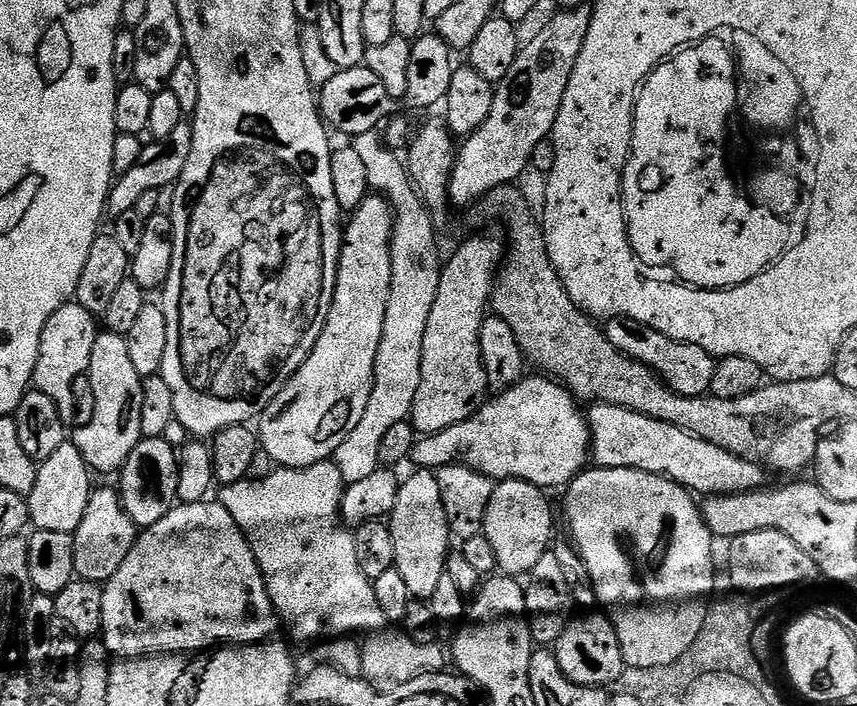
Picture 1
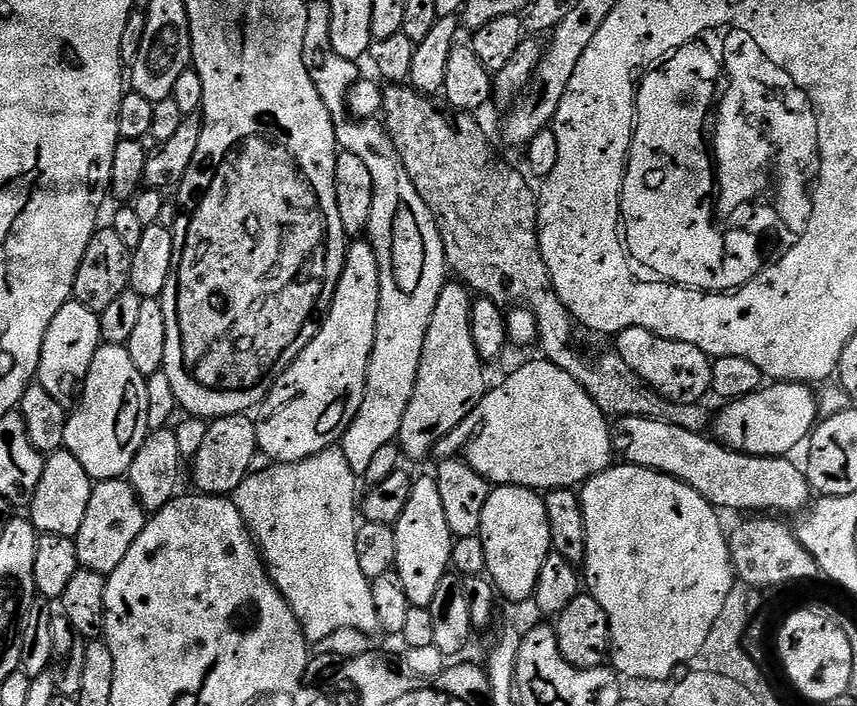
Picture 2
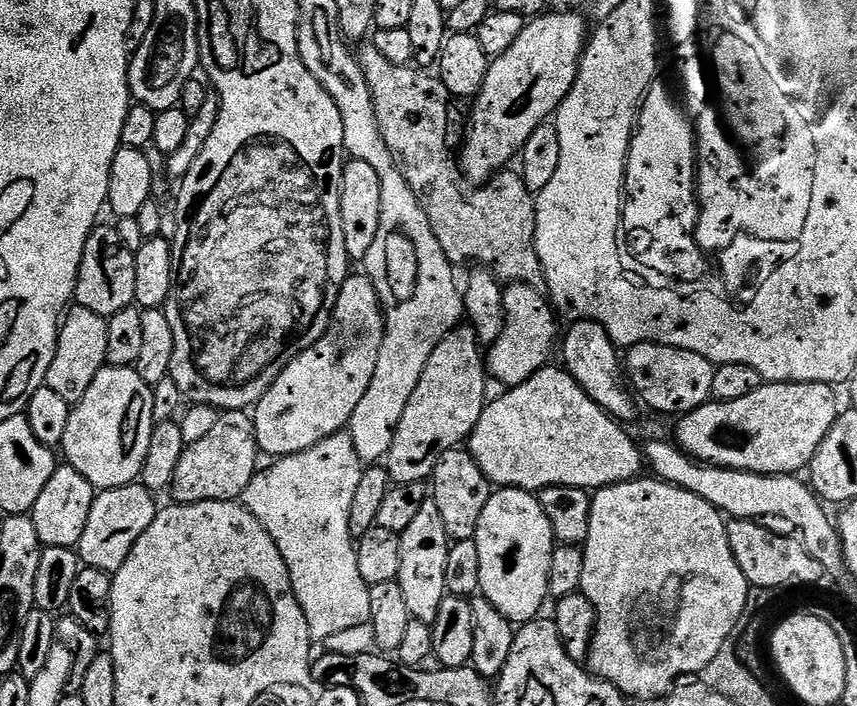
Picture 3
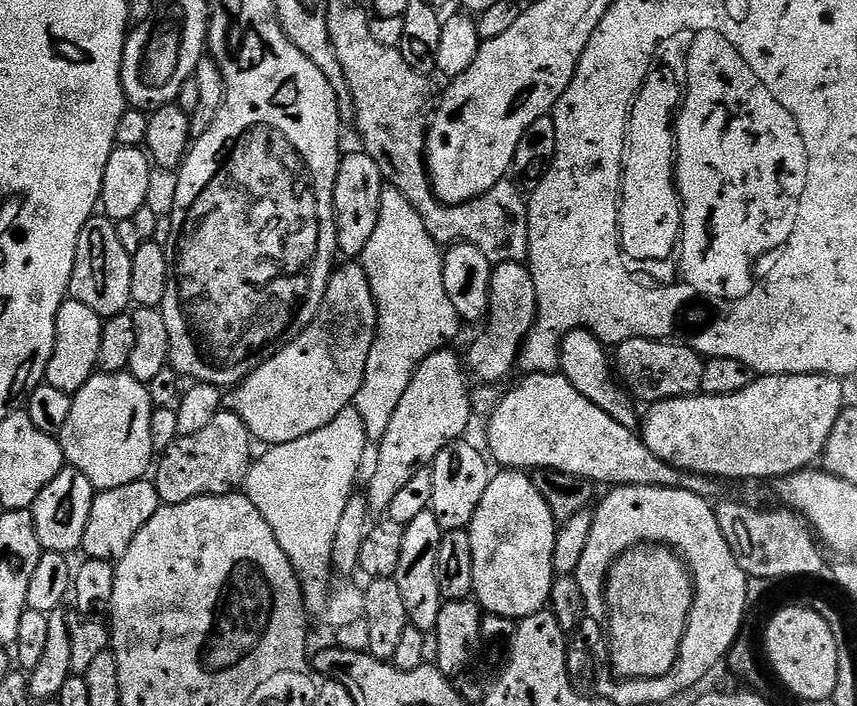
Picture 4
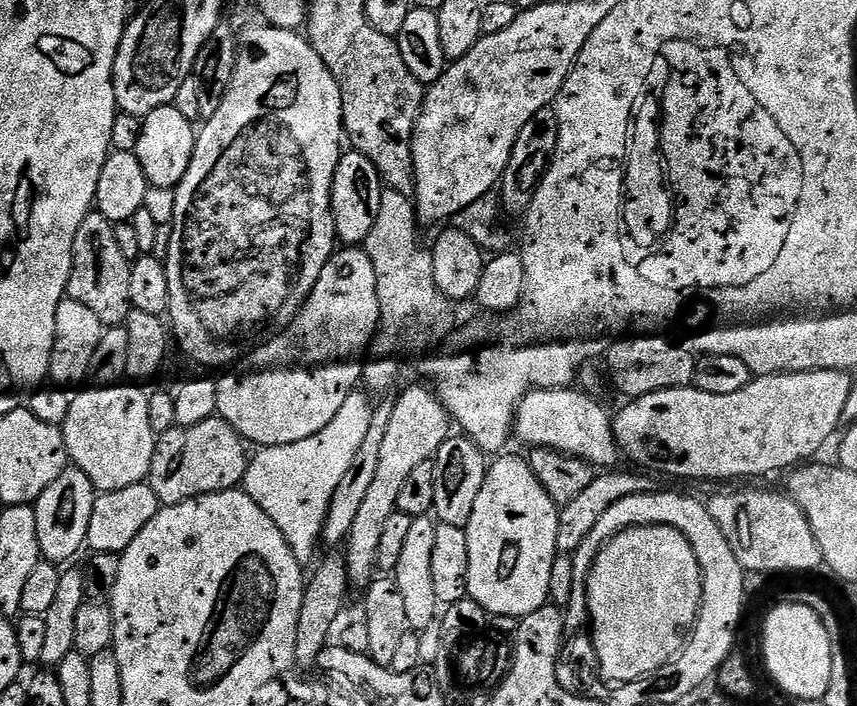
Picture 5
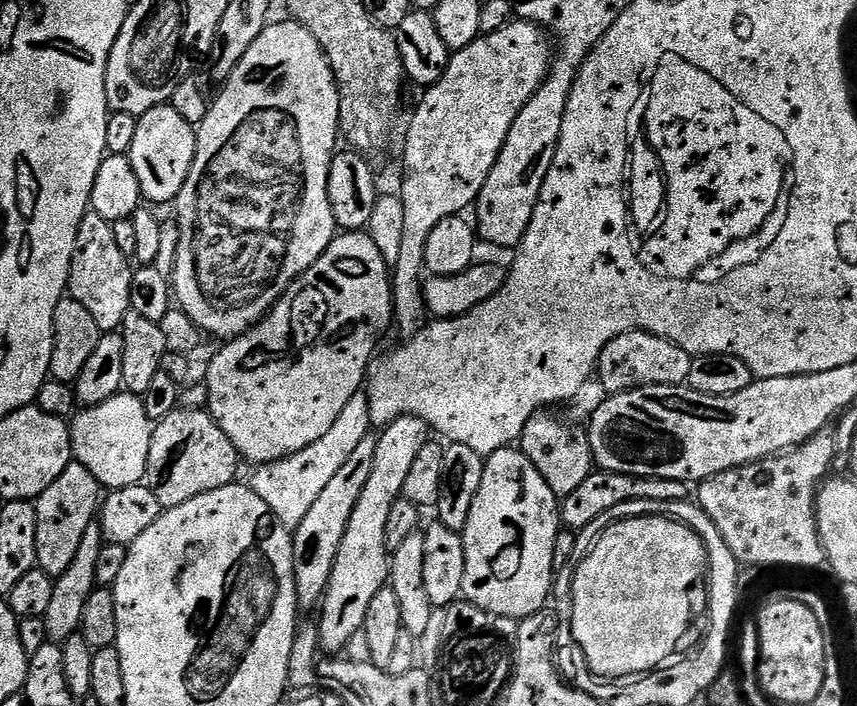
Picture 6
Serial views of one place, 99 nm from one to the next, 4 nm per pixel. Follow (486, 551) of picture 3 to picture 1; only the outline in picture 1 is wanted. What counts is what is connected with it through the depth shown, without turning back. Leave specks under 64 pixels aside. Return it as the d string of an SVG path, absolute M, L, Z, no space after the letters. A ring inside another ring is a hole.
M502 480L493 487L482 534L494 546L496 567L501 573L523 577L549 551L553 543L552 508L544 496L545 489L535 488L525 480Z

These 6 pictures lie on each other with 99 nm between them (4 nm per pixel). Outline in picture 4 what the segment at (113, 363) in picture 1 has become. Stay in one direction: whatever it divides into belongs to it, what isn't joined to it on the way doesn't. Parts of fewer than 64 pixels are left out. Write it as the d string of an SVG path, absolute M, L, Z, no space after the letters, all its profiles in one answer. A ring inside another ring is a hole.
M127 371L93 374L86 386L82 386L82 390L72 396L69 418L58 435L65 461L86 474L96 490L126 486L130 482L145 479L154 464L154 449L150 438L153 411L148 386L135 380Z

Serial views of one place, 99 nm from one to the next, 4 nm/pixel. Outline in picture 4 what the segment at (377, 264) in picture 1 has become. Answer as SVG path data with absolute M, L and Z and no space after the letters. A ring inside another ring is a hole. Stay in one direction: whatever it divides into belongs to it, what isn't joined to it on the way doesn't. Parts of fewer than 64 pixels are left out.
M348 262L333 271L326 298L320 307L316 320L298 338L271 356L262 366L258 366L245 378L243 383L231 389L226 396L227 411L238 414L249 432L264 446L275 446L294 442L314 430L324 428L332 419L355 401L358 390L366 374L366 362L370 358L372 343L376 337L378 321L376 300L372 297L368 275L356 262Z

